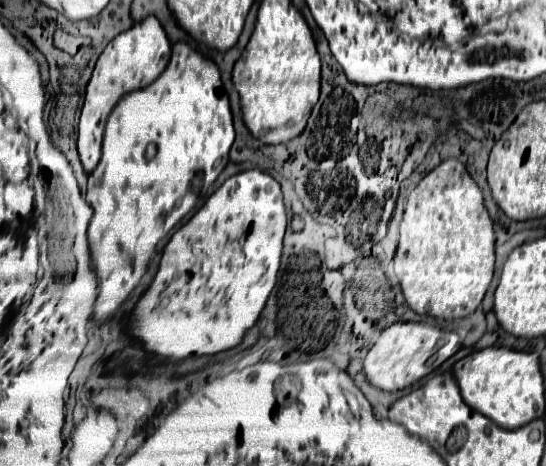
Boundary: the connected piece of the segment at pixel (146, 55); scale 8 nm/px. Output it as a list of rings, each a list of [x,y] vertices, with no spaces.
[[[155,16],[145,18],[143,22],[133,24],[129,30],[121,32],[117,38],[113,38],[103,54],[99,56],[93,76],[87,84],[87,96],[79,120],[79,156],[83,162],[85,172],[89,174],[101,160],[101,142],[103,142],[103,132],[105,132],[105,122],[113,106],[131,90],[145,88],[149,86],[167,66],[171,56],[171,44],[167,40],[167,34],[159,20]]]

